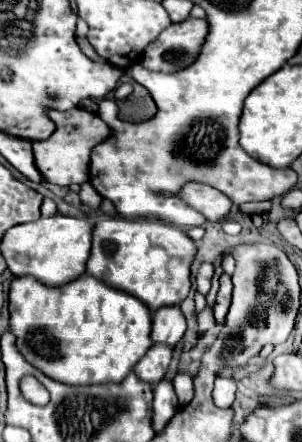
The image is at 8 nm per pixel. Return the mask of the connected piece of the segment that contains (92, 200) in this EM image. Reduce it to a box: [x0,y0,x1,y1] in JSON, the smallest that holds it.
[80,182,102,208]

